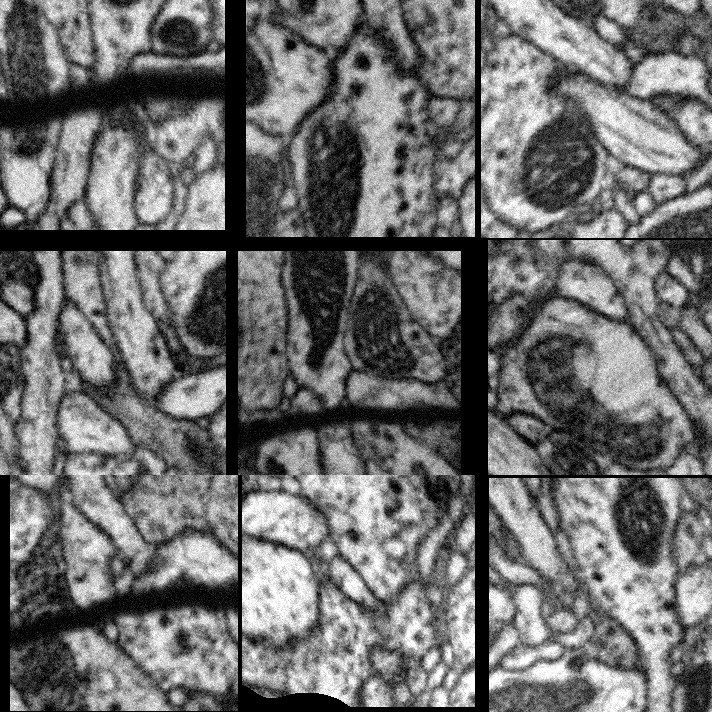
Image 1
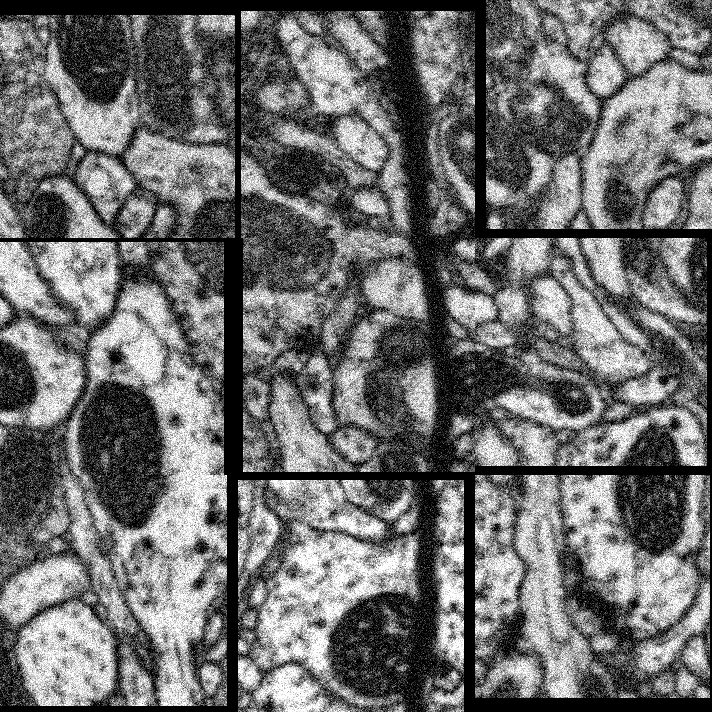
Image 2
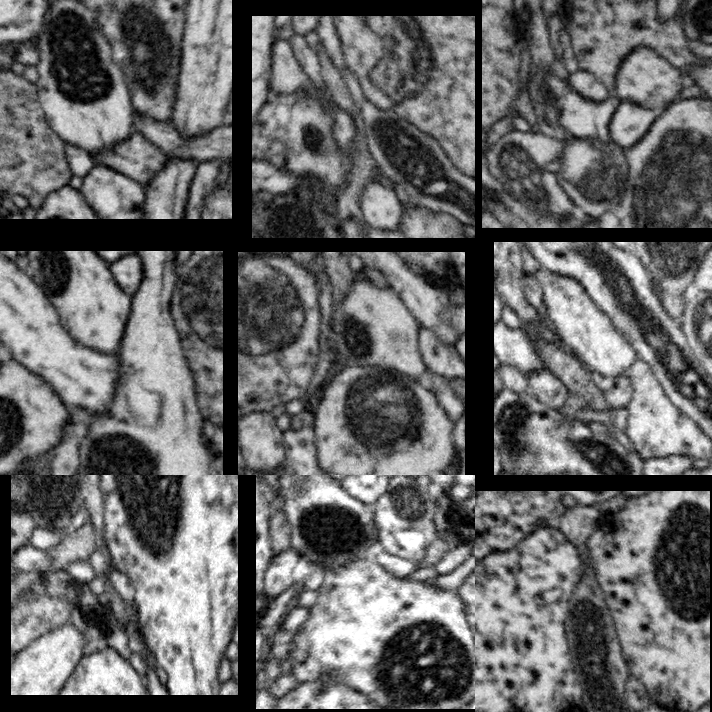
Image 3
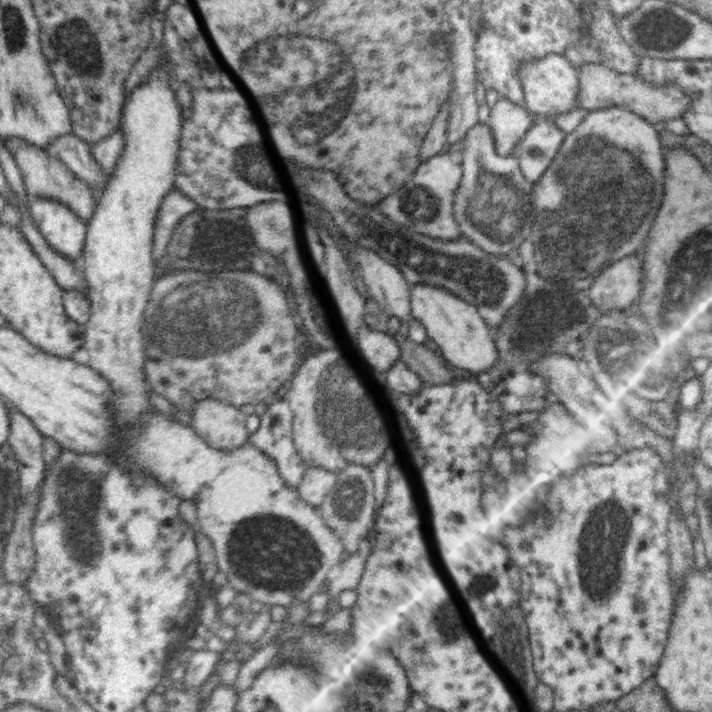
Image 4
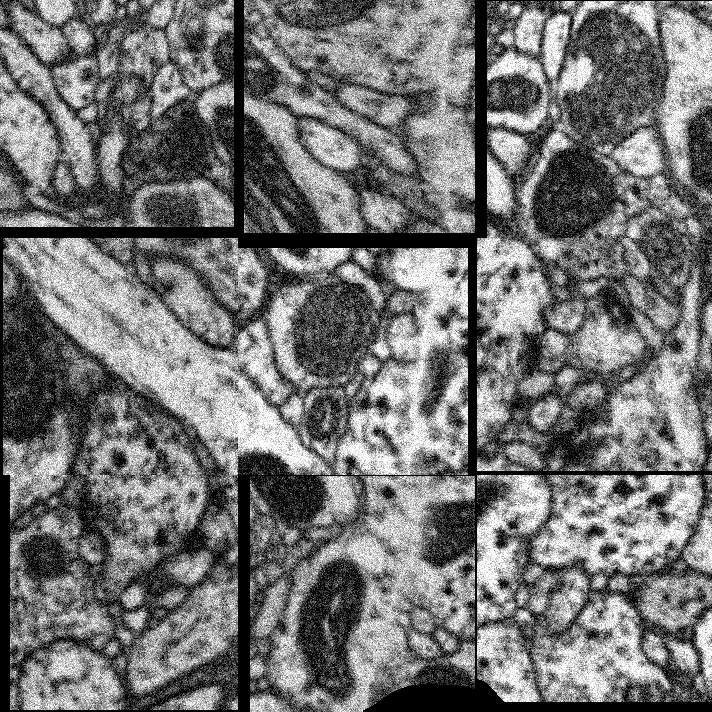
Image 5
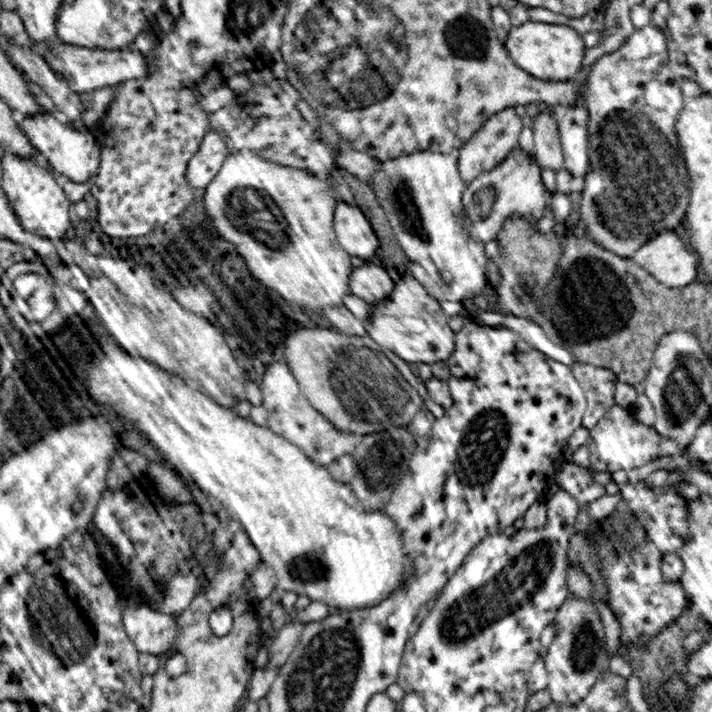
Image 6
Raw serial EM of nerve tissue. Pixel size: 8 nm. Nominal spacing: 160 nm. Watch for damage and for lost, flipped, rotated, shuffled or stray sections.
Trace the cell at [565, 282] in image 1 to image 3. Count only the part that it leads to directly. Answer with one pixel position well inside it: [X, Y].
[372, 327]

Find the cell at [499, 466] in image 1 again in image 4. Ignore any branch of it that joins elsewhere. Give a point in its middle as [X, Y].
[222, 426]

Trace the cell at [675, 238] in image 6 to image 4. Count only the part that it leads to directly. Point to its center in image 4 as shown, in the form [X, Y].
[618, 287]

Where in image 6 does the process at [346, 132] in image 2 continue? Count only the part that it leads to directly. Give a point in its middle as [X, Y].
[356, 235]

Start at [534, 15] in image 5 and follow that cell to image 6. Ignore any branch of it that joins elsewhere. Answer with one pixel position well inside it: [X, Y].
[546, 129]

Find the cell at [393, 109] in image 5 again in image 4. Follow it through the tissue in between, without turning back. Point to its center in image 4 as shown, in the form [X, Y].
[426, 200]

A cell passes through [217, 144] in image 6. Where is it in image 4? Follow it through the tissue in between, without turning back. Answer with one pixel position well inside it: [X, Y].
[176, 206]

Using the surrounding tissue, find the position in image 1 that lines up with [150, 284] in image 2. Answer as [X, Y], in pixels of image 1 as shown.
[355, 469]

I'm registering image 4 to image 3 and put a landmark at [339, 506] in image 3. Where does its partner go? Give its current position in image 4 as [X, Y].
[280, 526]

